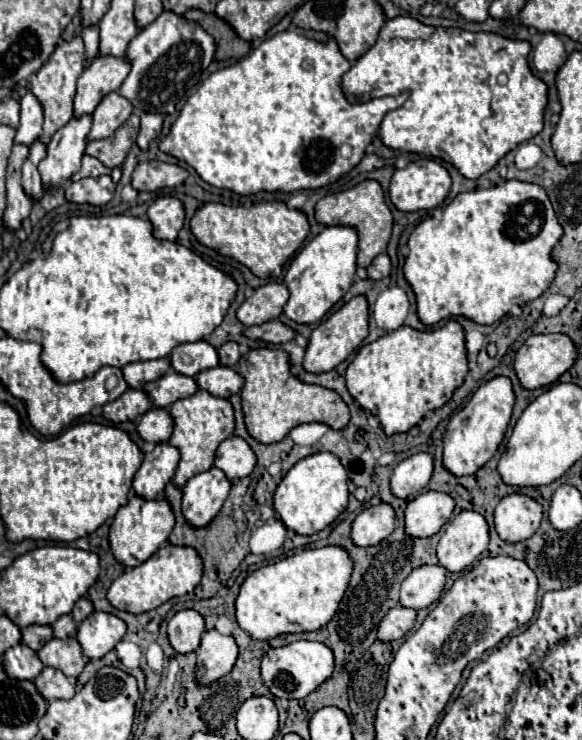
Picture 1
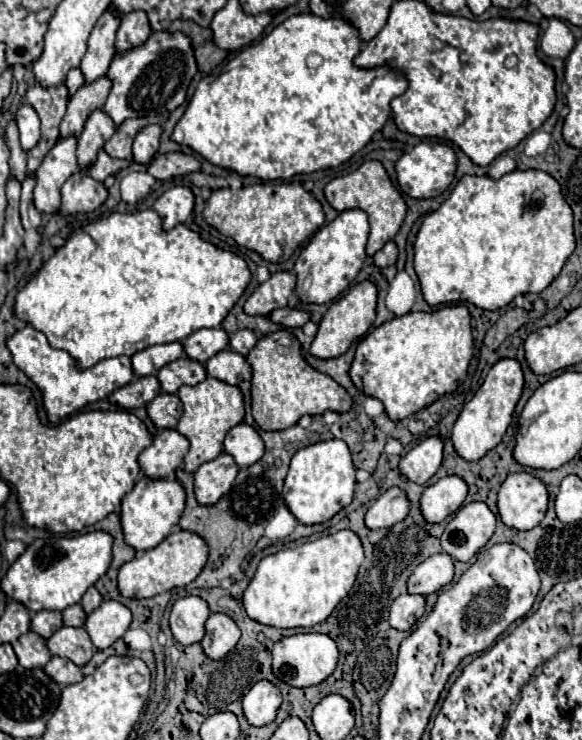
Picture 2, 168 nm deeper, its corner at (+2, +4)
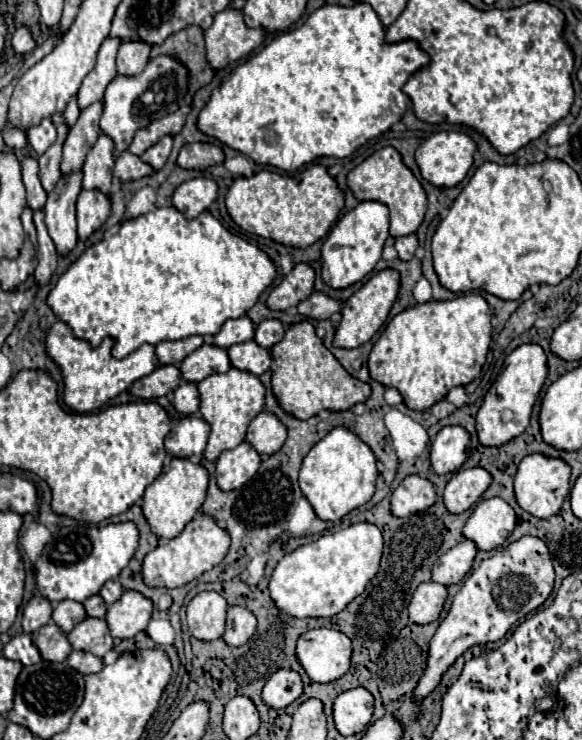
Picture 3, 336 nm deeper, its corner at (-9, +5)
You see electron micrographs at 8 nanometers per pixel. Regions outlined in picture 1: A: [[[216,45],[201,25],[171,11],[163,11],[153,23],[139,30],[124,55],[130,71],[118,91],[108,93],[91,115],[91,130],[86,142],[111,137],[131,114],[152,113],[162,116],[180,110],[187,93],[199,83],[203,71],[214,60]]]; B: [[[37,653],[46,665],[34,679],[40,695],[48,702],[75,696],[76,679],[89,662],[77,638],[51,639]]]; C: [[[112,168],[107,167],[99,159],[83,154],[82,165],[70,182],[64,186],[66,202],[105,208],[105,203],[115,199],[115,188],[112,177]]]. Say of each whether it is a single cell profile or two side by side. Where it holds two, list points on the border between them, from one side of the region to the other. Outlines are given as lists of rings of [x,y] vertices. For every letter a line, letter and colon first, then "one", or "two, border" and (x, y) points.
A: two, border (117, 92), (130, 104), (133, 112)
B: two, border (46, 666), (58, 668), (74, 683)
C: two, border (109, 176), (102, 174), (100, 176), (87, 176), (70, 181)

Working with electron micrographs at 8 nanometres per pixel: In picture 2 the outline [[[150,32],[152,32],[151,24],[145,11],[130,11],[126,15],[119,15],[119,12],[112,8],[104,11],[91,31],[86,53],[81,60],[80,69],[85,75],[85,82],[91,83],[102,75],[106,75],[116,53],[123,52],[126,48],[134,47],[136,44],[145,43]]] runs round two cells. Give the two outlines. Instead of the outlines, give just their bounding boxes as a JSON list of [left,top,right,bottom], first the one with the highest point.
[[80,8,122,83],[116,11,152,52]]

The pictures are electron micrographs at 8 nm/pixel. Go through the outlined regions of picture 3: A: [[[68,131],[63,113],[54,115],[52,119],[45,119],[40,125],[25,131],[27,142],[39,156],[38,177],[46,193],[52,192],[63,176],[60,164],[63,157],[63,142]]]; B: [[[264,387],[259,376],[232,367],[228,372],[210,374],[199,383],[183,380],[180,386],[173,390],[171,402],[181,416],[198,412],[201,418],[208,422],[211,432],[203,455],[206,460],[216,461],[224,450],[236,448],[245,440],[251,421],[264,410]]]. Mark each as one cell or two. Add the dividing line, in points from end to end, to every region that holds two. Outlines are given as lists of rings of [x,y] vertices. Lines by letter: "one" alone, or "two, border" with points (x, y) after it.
A: two, border (51, 119), (55, 126), (56, 138), (39, 156)
B: two, border (197, 383), (196, 386), (199, 394), (198, 411)

